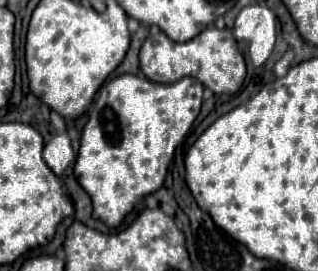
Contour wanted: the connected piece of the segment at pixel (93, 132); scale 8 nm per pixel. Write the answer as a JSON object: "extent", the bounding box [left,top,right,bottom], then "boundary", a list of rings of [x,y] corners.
{"extent":[74,74,202,228],"boundary":[[[132,74],[112,78],[100,88],[88,112],[88,122],[82,130],[80,150],[74,166],[74,174],[80,186],[92,198],[94,218],[102,220],[108,228],[116,228],[144,196],[156,192],[164,184],[174,150],[180,146],[200,112],[202,90],[202,84],[194,78],[182,78],[174,84],[156,84]]]}

